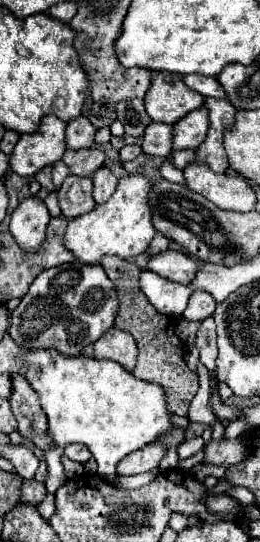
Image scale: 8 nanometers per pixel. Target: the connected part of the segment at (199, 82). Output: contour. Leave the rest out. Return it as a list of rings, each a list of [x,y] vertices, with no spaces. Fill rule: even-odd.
[[[184,75],[184,83],[198,91],[204,97],[216,97],[222,99],[226,95],[226,91],[222,91],[222,85],[218,83],[216,77],[204,77],[204,75]]]

